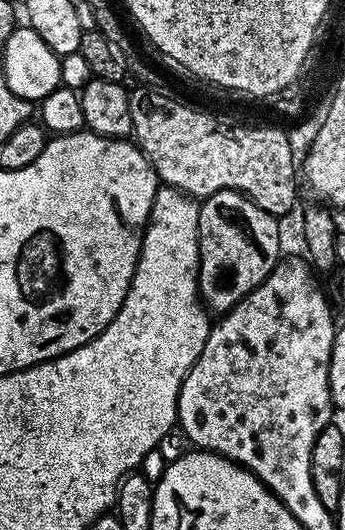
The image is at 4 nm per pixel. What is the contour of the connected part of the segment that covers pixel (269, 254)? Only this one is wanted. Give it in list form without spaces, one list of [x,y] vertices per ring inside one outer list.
[[[235,189],[217,191],[200,204],[199,296],[212,314],[229,312],[279,264],[279,225],[276,217]]]

